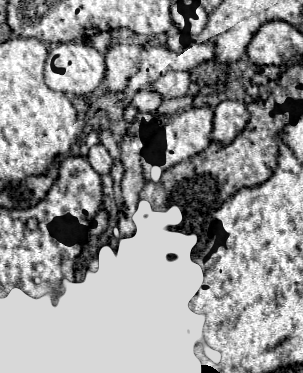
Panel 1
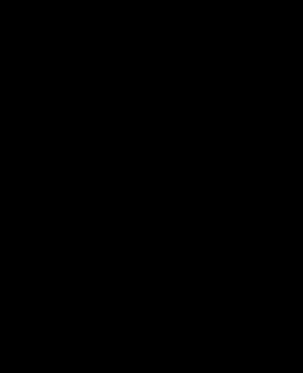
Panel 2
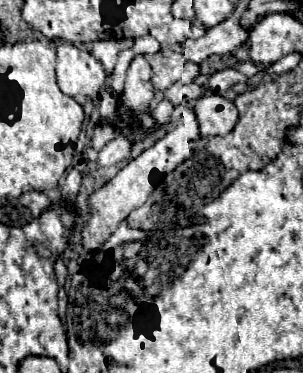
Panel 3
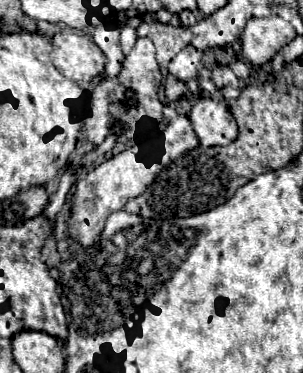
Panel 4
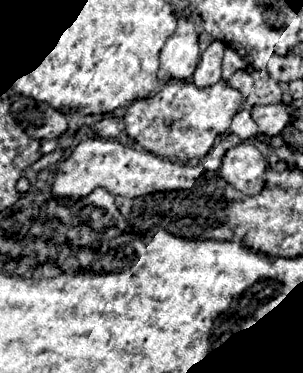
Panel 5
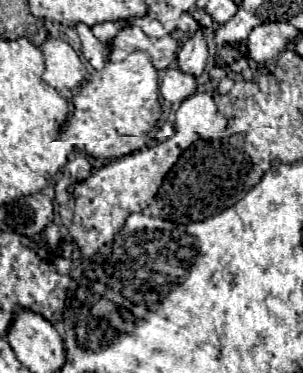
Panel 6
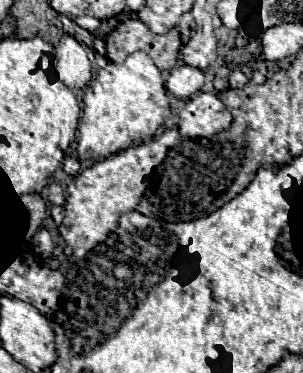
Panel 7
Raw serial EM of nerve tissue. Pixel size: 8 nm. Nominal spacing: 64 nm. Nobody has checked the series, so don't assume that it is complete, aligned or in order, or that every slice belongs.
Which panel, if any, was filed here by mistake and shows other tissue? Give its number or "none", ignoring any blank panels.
none

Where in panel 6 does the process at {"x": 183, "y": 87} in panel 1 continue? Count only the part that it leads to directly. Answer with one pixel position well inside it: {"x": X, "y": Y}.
{"x": 192, "y": 60}

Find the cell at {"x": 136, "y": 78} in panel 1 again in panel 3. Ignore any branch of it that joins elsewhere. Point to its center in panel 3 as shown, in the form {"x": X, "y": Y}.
{"x": 172, "y": 67}

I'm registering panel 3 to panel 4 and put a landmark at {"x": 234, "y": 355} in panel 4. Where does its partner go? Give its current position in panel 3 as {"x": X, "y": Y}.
{"x": 231, "y": 359}

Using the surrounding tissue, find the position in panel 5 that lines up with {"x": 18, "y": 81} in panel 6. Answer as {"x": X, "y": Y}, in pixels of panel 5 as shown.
{"x": 139, "y": 34}

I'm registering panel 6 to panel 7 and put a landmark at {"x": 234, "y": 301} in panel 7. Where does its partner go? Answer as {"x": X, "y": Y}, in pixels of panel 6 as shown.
{"x": 252, "y": 299}

